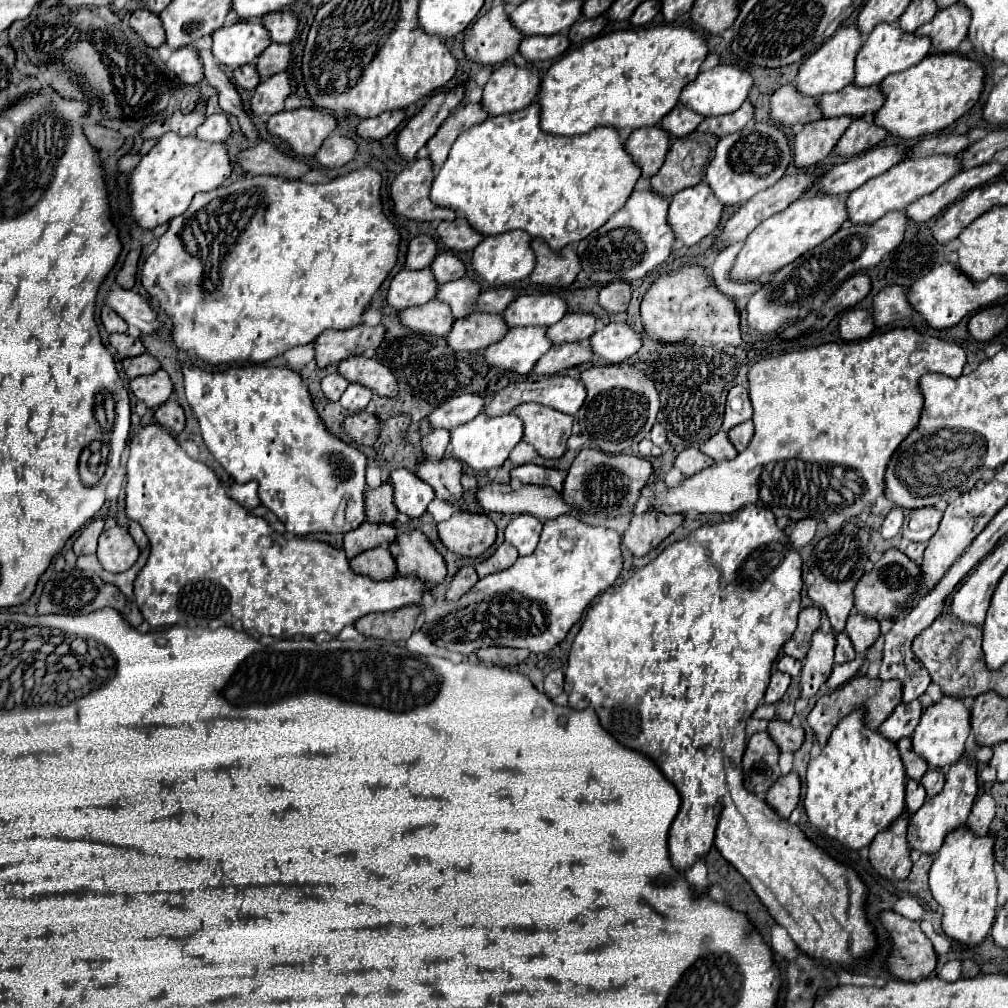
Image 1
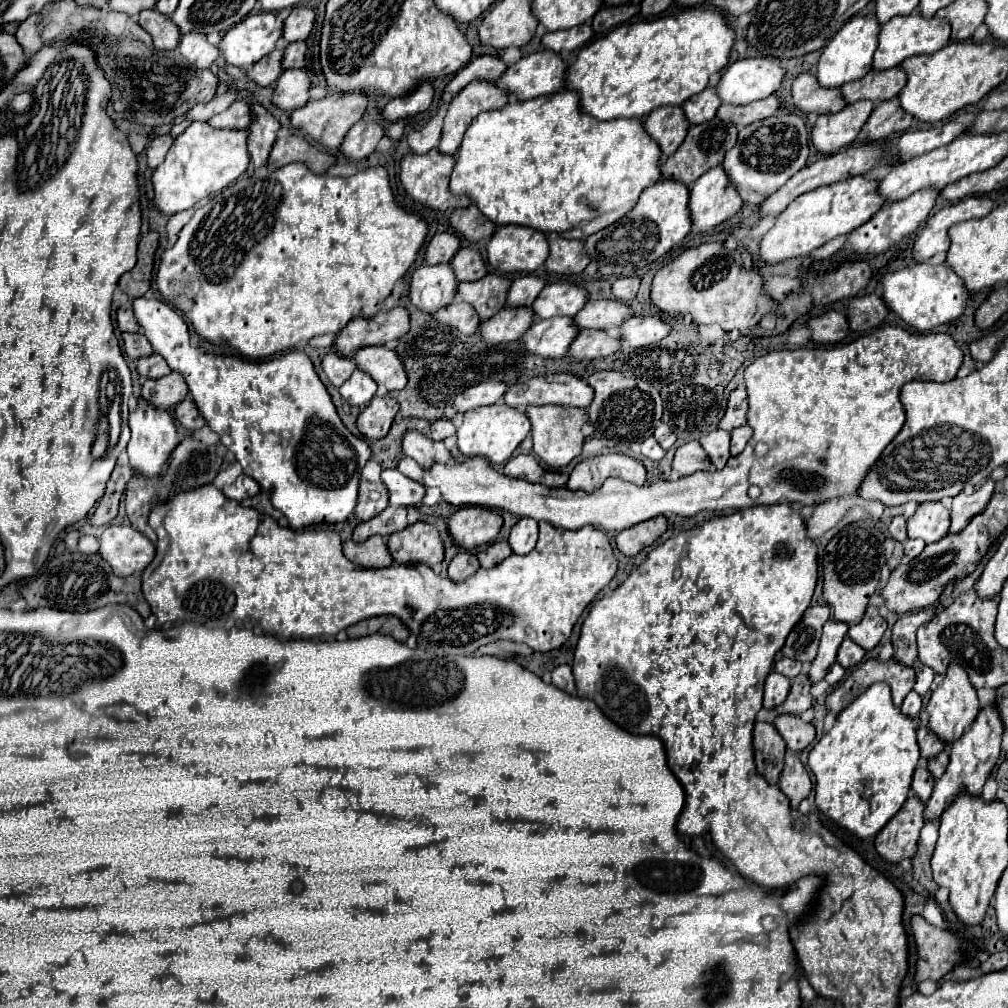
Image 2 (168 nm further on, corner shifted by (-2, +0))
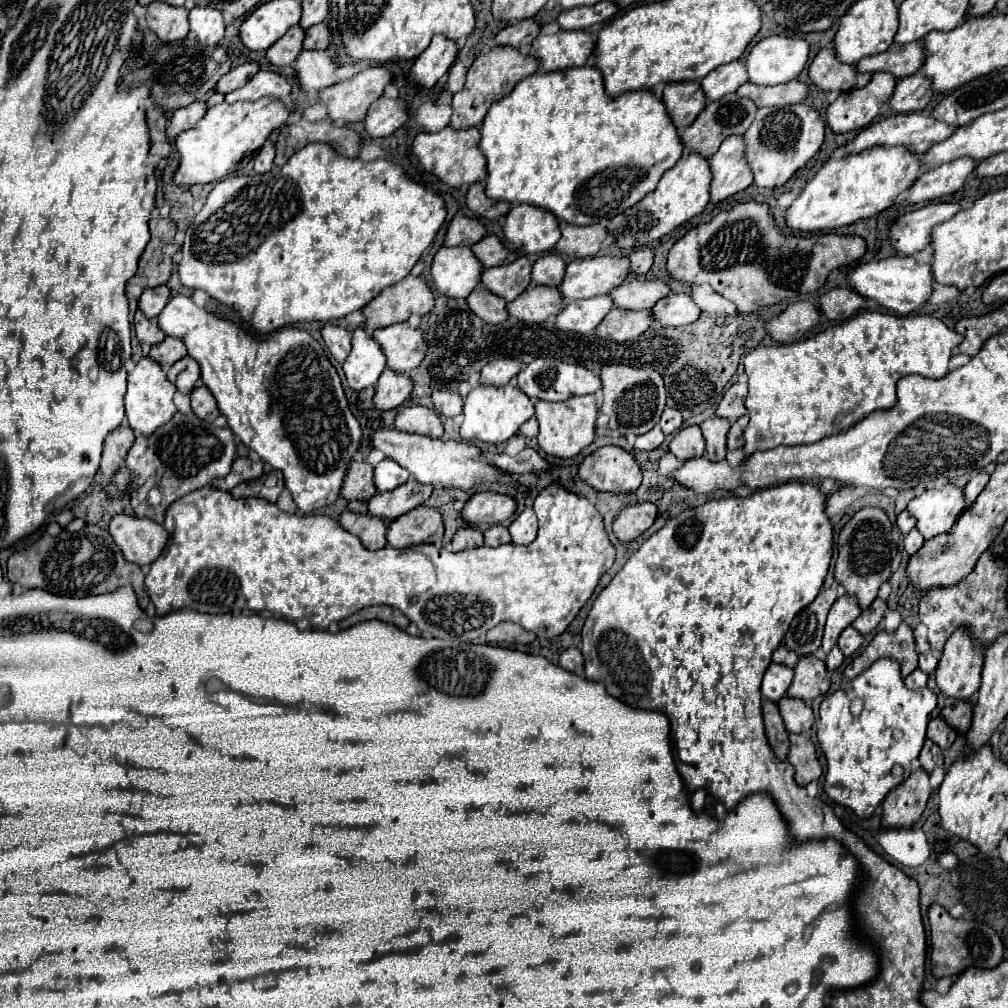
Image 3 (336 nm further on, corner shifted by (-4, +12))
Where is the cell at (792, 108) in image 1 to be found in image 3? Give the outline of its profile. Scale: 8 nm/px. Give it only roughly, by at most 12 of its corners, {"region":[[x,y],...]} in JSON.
{"region":[[821,49],[809,67],[823,91],[851,91],[871,75],[857,73]]}

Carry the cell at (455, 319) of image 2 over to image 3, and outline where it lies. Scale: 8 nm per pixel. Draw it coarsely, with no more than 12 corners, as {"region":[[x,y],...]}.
{"region":[[483,287],[467,297],[483,321],[509,319],[505,299]]}

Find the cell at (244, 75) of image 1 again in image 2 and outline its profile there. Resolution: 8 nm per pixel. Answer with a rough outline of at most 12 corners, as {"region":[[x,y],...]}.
{"region":[[275,49],[251,69],[247,77],[261,87],[281,75],[283,51]]}

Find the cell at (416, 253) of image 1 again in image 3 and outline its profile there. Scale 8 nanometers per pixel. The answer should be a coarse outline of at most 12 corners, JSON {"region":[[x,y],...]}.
{"region":[[453,217],[445,247],[475,245],[487,235],[479,219]]}

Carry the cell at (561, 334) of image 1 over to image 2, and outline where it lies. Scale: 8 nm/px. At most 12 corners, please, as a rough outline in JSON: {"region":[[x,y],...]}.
{"region":[[589,301],[577,329],[617,331],[631,309],[619,301]]}

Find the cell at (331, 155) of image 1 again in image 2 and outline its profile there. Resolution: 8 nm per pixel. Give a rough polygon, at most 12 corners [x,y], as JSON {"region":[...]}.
{"region":[[359,121],[345,135],[339,153],[359,161],[375,151],[383,127]]}

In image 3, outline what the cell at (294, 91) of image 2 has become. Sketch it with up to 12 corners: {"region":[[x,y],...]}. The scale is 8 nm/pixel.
{"region":[[303,51],[295,73],[303,91],[337,83],[327,51]]}

